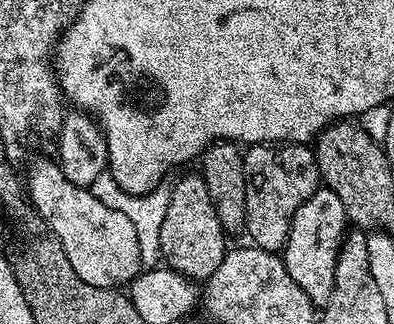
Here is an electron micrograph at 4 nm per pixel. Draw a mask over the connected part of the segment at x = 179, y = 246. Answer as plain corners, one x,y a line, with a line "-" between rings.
198,173
184,175
177,183
171,184
170,205
166,205
166,221
162,221
162,233
160,234
160,254
166,267
176,271
191,281
207,281
222,265
226,250
226,233
218,221
218,213
214,213
214,201
210,201
210,193
204,184
204,178

